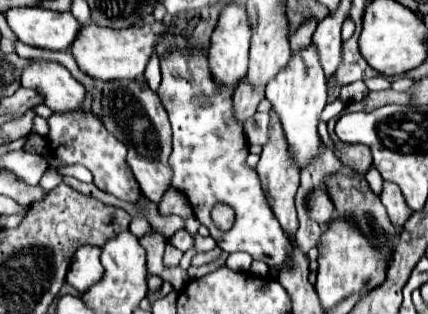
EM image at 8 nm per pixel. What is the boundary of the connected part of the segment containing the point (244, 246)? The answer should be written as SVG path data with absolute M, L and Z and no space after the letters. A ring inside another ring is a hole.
M168 48L160 56L162 82L158 96L170 116L174 130L170 168L174 172L174 186L182 190L194 210L194 216L210 230L210 236L224 252L248 252L254 260L266 262L278 272L288 264L290 242L280 228L266 194L260 186L258 174L246 164L248 142L242 124L234 118L232 88L216 84L208 66L206 48ZM216 204L228 204L234 210L234 226L222 232L214 226L210 212Z

